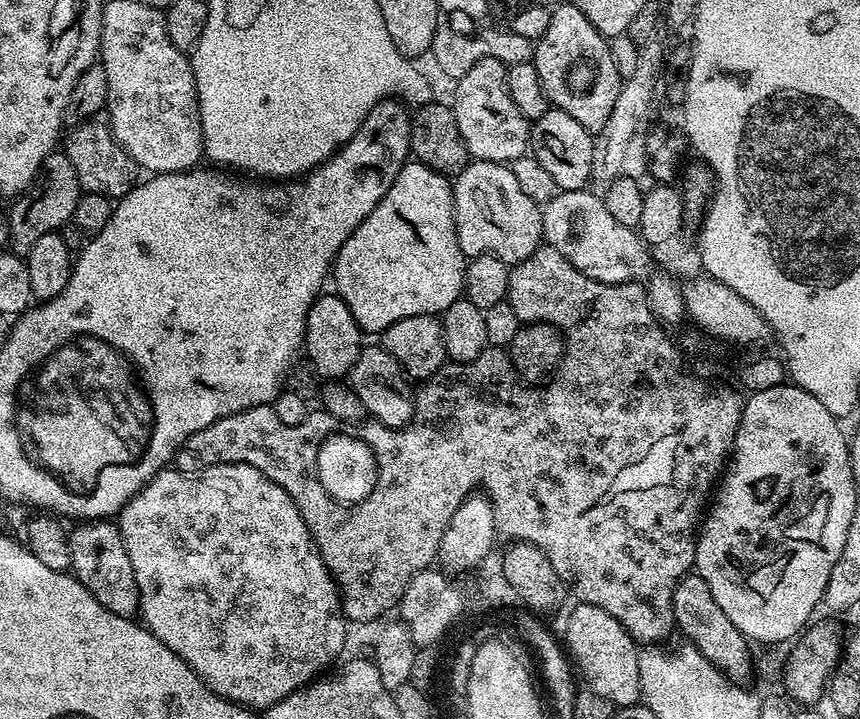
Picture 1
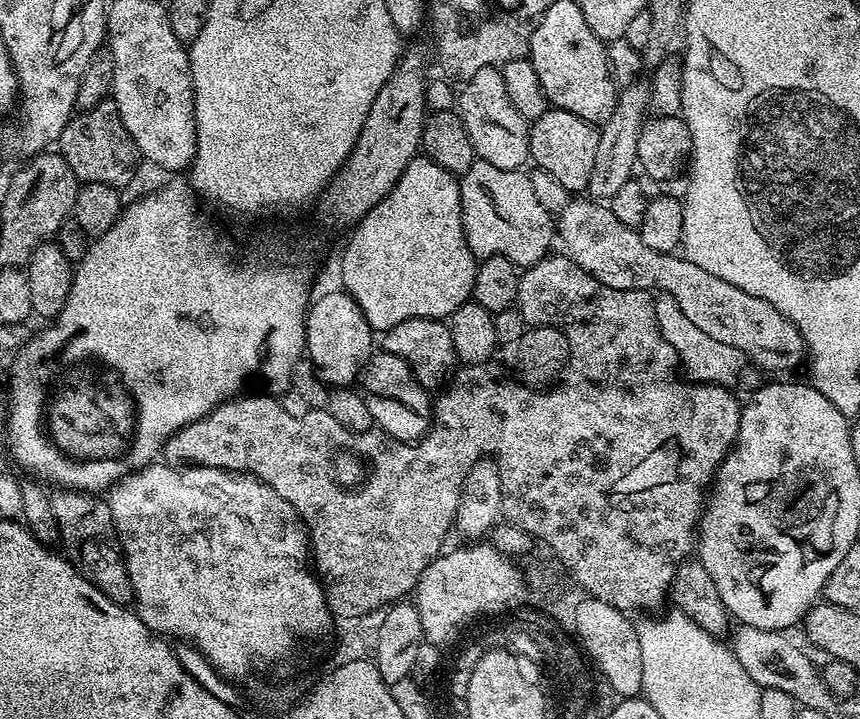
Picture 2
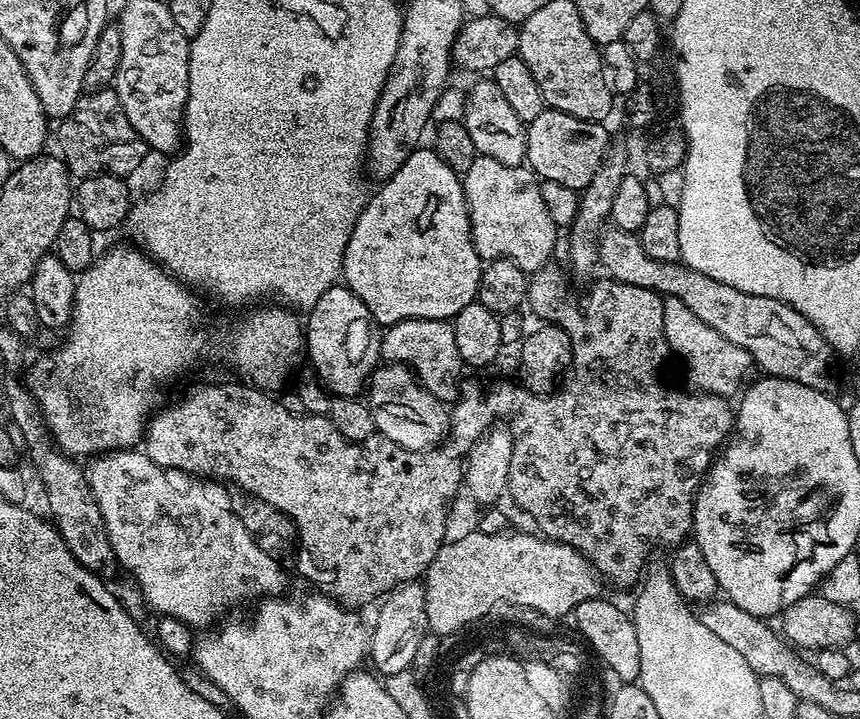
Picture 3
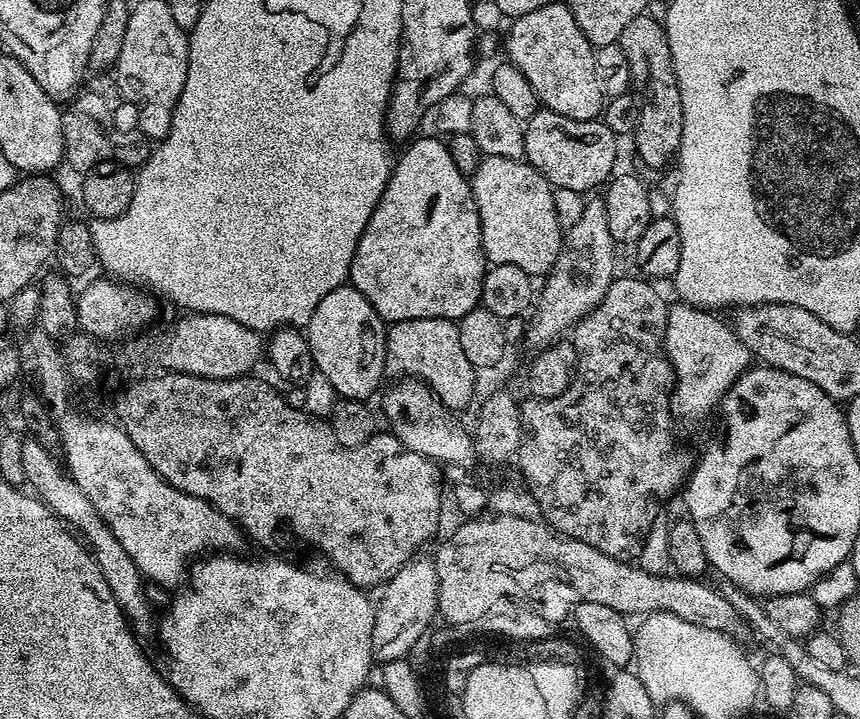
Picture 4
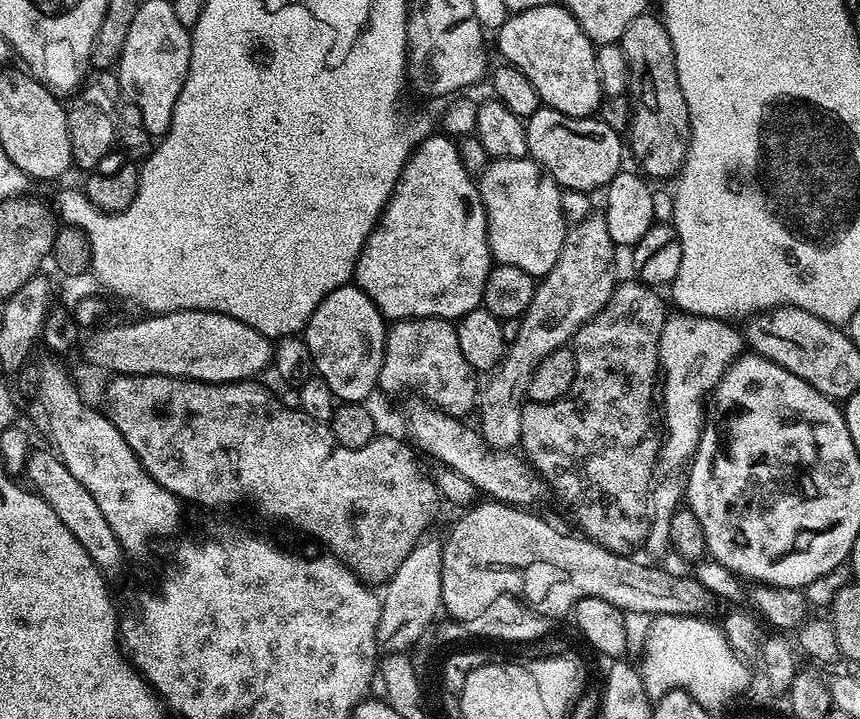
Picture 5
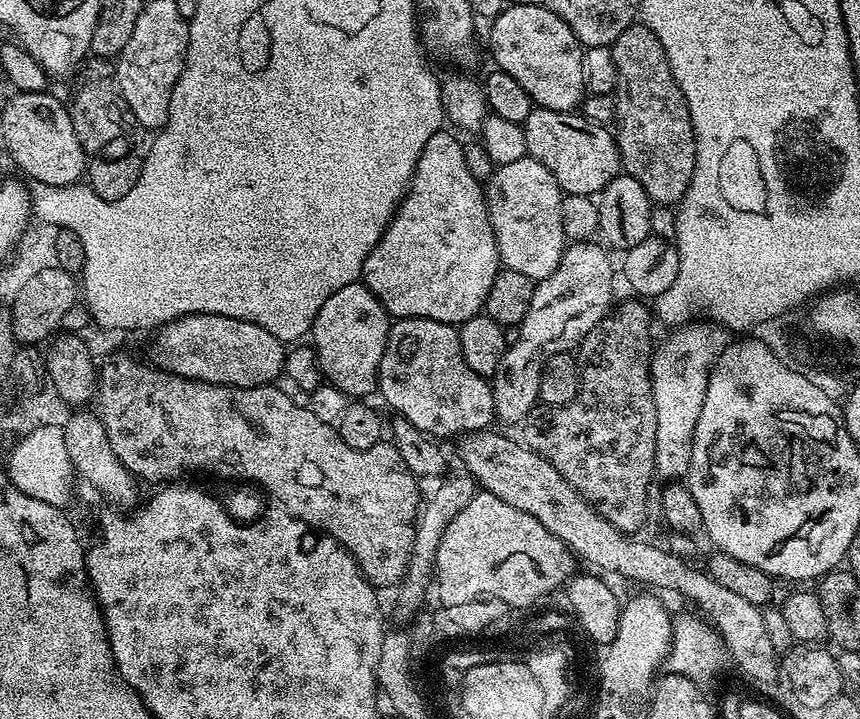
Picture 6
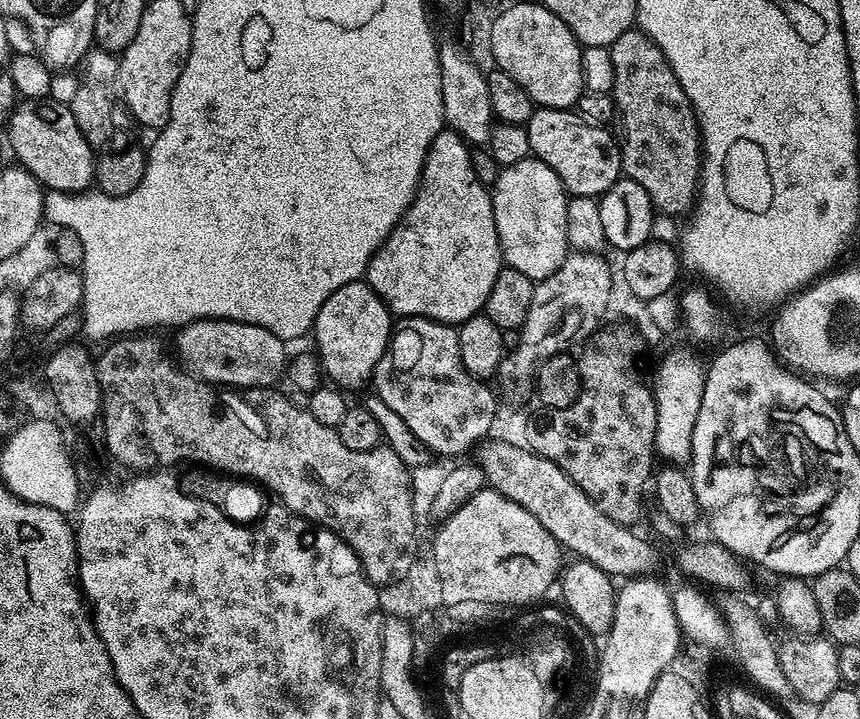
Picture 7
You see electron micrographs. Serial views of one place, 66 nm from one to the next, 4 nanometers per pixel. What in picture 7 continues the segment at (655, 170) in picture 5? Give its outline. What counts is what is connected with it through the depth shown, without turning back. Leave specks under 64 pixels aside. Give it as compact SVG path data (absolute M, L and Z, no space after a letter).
M629 30L610 47L614 58L614 86L610 95L618 113L618 124L620 120L618 143L623 175L638 182L638 186L642 186L642 190L650 194L650 202L657 213L680 218L683 212L693 211L702 179L702 137L694 106L686 90L682 90L672 64L666 62L662 50L658 50L656 43L646 33Z

